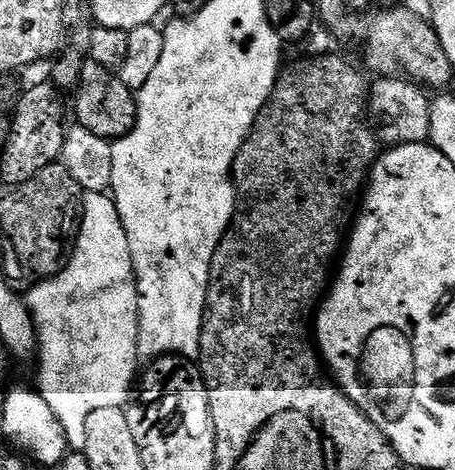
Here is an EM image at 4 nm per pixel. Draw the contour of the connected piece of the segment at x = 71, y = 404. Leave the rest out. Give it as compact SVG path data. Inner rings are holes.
M90 191L87 192L83 196L82 199L82 214L78 219L78 227L80 223L80 236L76 239L76 248L72 251L72 256L68 259L68 264L65 265L64 268L61 269L60 272L57 273L53 279L44 279L40 284L37 285L36 288L33 289L29 295L26 295L26 302L28 304L29 311L32 312L32 320L36 322L36 338L38 340L38 356L40 355L40 383L38 390L42 398L46 401L46 405L50 405L50 409L54 409L54 417L58 417L58 421L64 427L65 435L69 437L79 436L81 434L84 422L86 421L86 417L90 417L90 413L94 413L94 409L108 409L108 408L123 408L127 403L128 399L130 399L130 395L132 393L132 388L137 380L140 364L141 364L141 354L138 349L138 337L140 336L140 294L136 292L136 274L134 273L134 265L132 264L132 258L130 257L130 241L126 241L126 229L122 225L122 221L120 220L120 214L118 213L118 209L116 208L115 198L111 194L102 192L102 191Z

